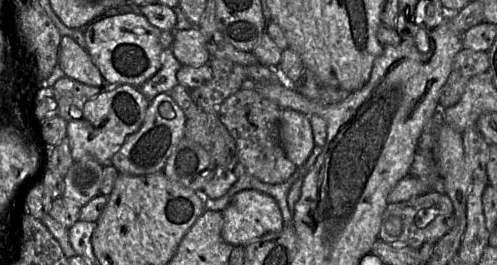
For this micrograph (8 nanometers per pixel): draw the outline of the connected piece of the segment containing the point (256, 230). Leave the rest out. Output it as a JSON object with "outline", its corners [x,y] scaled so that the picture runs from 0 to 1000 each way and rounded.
{"outline":[[[511,713],[475,728],[445,808],[445,891],[467,925],[495,928],[537,879],[559,875],[571,857],[555,755]]]}

